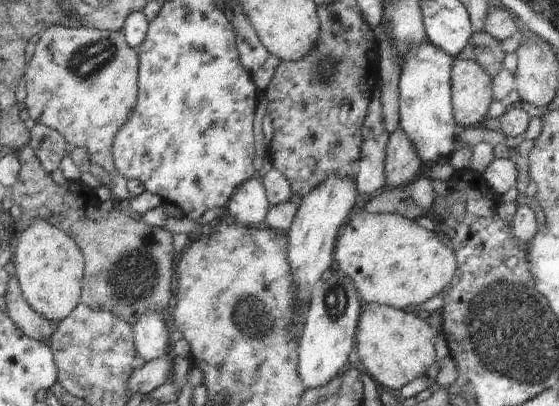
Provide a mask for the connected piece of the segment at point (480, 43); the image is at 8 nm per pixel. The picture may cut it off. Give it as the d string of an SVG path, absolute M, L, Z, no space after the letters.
M482 32L473 33L467 46L456 58L472 60L480 64L484 71L491 76L497 76L501 72L506 52L502 50L501 42L490 34Z

